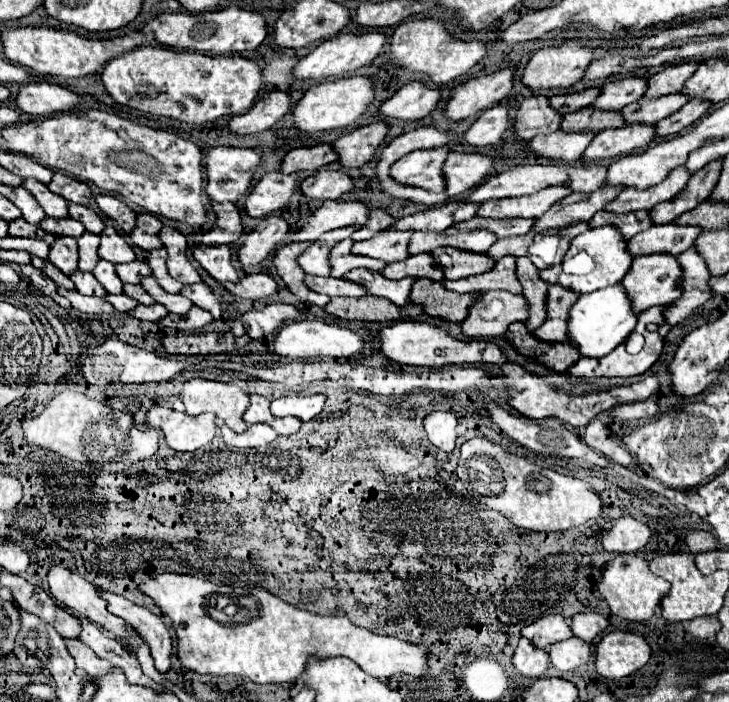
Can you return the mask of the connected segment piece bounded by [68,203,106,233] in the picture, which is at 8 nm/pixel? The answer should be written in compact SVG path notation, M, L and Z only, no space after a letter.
M70 203L68 211L70 211L70 217L78 219L86 227L86 231L90 231L90 233L100 233L106 227L102 217L98 213L94 213L90 207L82 207L82 205Z

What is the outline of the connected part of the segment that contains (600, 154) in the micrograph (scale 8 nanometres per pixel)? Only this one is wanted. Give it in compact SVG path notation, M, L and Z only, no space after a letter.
M624 125L622 129L606 129L594 137L590 147L584 151L584 161L624 157L632 151L648 149L650 141L656 139L654 125Z

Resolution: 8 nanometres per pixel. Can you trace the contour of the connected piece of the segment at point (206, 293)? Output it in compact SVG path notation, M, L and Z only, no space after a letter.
M192 283L192 285L184 285L182 295L186 295L194 305L198 305L200 309L206 309L214 315L214 319L220 319L220 299L212 293L212 289L206 283Z

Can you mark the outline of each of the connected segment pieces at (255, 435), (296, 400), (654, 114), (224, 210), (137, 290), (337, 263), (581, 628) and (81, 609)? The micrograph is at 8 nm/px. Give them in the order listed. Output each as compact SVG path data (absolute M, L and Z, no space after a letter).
M226 425L220 429L222 439L226 445L232 447L258 447L258 445L266 445L270 441L274 441L274 437L278 437L278 433L270 427L270 425L250 425L242 435L234 433L232 429L228 429Z
M286 395L272 401L272 415L274 417L298 417L302 421L314 419L326 403L326 395Z
M672 93L658 99L642 97L640 101L626 105L626 109L622 109L622 115L626 117L626 123L658 123L664 117L676 113L688 101L690 97L684 93Z
M212 203L212 209L218 215L218 221L214 229L224 229L224 231L242 231L242 219L240 219L240 209L234 203Z
M124 285L124 293L132 299L136 299L142 305L154 305L156 301L152 299L152 295L146 293L146 289L142 285Z
M344 239L340 241L332 253L330 253L330 265L332 265L332 277L342 277L352 269L364 267L364 269L372 269L372 271L382 271L388 263L386 261L378 261L374 257L362 257L362 255L354 255L352 253L352 245L354 239Z
M578 613L572 617L572 633L574 637L592 643L598 635L608 629L608 619L598 613Z
M54 565L48 571L48 587L50 587L50 593L60 603L72 609L74 615L86 617L92 623L104 627L104 631L110 637L114 637L128 649L128 633L124 631L126 623L116 615L108 613L106 601L98 597L98 589L92 583L82 579L76 571Z

